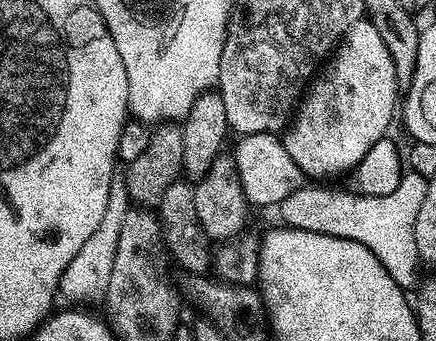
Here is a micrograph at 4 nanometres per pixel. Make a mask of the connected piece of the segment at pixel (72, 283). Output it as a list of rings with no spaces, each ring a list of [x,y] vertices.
[[[119,170],[114,171],[111,180],[111,193],[108,195],[107,207],[103,212],[99,227],[87,238],[82,249],[75,254],[75,258],[68,263],[67,269],[63,272],[63,278],[60,279],[58,291],[62,299],[65,297],[73,302],[87,302],[104,295],[115,262],[120,229],[123,227],[123,219],[129,213],[130,207],[131,201],[124,173]]]

